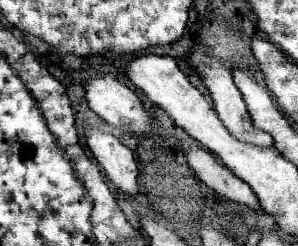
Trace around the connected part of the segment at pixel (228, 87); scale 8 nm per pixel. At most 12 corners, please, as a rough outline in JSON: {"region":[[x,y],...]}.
{"region":[[201,48],[191,62],[213,96],[215,110],[235,138],[273,146],[253,126],[231,72]]}

